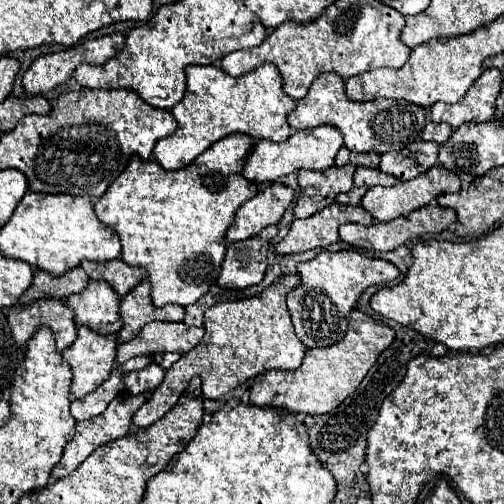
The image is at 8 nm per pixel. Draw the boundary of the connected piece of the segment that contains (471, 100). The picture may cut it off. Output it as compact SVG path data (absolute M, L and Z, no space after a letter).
M485 69L459 103L433 105L431 119L437 123L447 123L453 129L465 123L491 121L495 113L495 99L501 91L501 77L503 75L497 69Z

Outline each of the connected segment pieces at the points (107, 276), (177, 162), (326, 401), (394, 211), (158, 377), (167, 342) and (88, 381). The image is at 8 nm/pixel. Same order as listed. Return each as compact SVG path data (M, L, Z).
M121 259L107 261L107 263L83 261L81 267L89 275L89 279L103 279L103 281L107 281L119 297L125 297L135 285L139 285L147 277L145 269L129 267Z
M265 63L257 67L257 71L237 79L229 77L219 65L189 65L185 97L171 109L177 121L177 131L157 141L153 155L163 169L175 171L187 167L209 145L233 133L245 133L257 141L267 139L279 143L293 133L287 123L287 113L291 113L293 109L295 101L283 93L281 73L271 63Z
M357 309L351 311L349 317L349 329L345 337L331 345L321 349L309 349L305 353L303 365L295 371L265 371L255 377L255 383L251 387L251 403L257 407L271 407L291 415L303 413L303 415L323 415L329 413L333 407L337 407L341 401L345 401L353 391L361 385L367 371L375 365L381 351L385 351L395 339L395 333L391 327L387 327L383 321L377 321Z
M435 165L433 169L429 169L429 173L417 177L413 181L403 181L403 183L397 183L393 187L373 187L373 189L369 189L365 193L365 197L361 199L361 207L365 211L369 211L377 221L393 221L401 215L407 215L409 211L415 211L419 207L429 205L441 193L457 193L457 189L461 189L459 177L449 173L445 167Z
M151 363L141 371L133 371L133 373L125 375L123 381L125 381L125 387L129 393L141 395L145 391L155 391L159 387L159 383L163 381L163 375L165 375L165 371L157 363Z
M149 323L131 341L117 347L117 363L125 363L131 357L169 351L191 351L203 339L203 327L189 327L185 323Z
M79 329L75 343L63 351L63 359L73 371L71 393L75 399L89 395L113 371L115 339L115 335L97 337L97 333L89 333L89 329Z

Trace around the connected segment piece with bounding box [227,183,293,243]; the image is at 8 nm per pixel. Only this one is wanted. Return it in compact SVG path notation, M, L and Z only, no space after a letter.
M273 183L259 191L253 199L243 203L235 215L233 225L227 229L227 241L241 241L261 233L269 225L277 225L293 199L293 189Z

